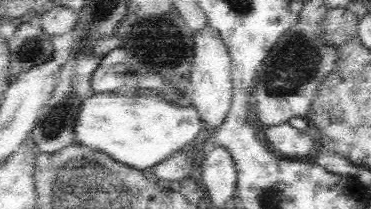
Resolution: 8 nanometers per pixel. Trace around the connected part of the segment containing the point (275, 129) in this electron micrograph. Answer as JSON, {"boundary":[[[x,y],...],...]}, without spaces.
{"boundary":[[[283,123],[264,129],[264,137],[270,143],[274,154],[288,159],[298,159],[305,155],[313,155],[318,144],[304,130],[299,130]]]}

